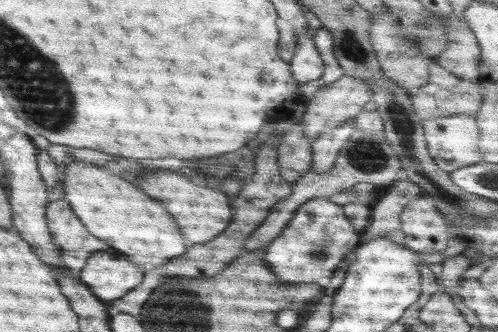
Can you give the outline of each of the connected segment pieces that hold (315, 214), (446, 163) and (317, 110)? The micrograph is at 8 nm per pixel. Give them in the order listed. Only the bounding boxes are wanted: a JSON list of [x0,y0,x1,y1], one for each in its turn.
[[264,197,360,283],[421,113,482,172],[302,75,373,143]]

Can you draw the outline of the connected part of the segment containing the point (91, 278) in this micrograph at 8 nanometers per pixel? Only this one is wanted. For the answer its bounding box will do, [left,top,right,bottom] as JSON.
[80,249,144,300]

